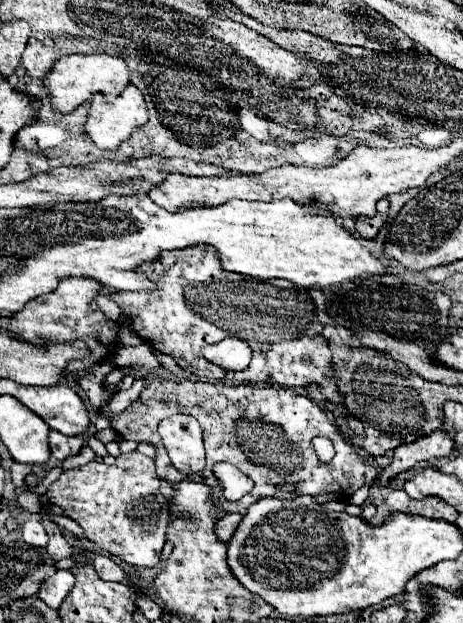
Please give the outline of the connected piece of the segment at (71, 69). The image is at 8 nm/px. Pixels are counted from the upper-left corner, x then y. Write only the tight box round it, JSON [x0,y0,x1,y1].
[42,54,130,114]

